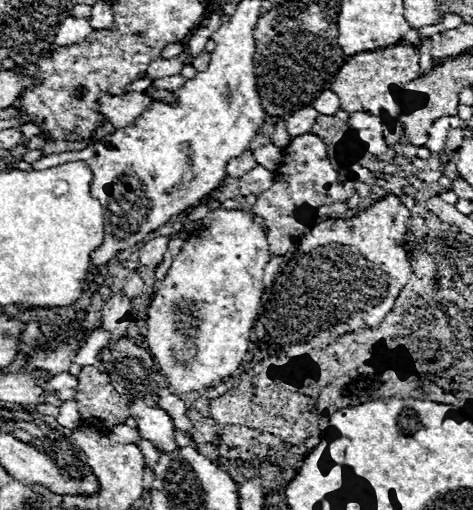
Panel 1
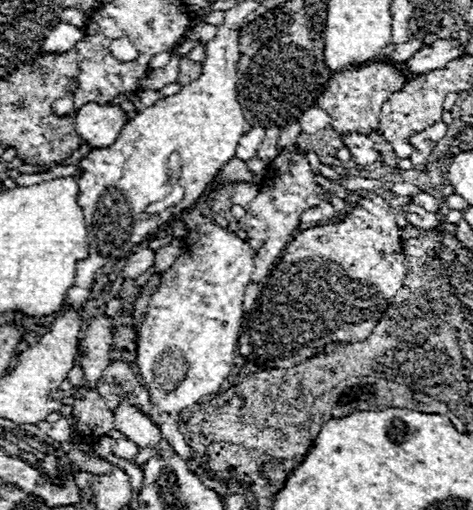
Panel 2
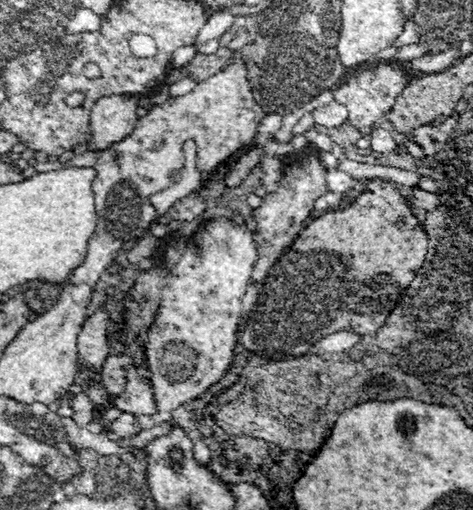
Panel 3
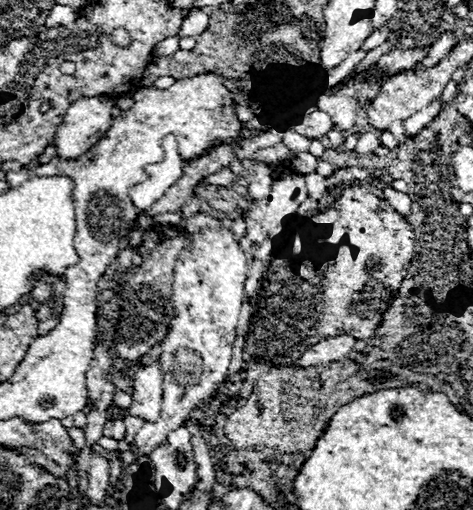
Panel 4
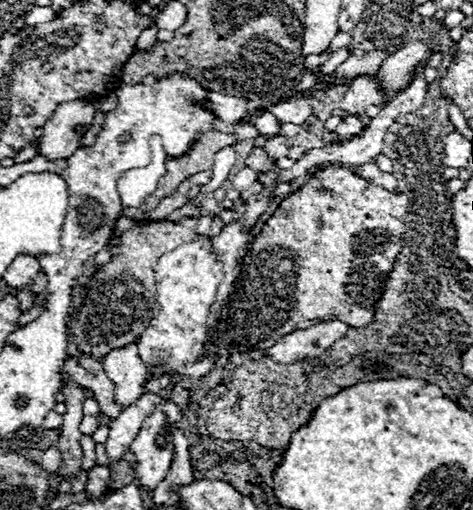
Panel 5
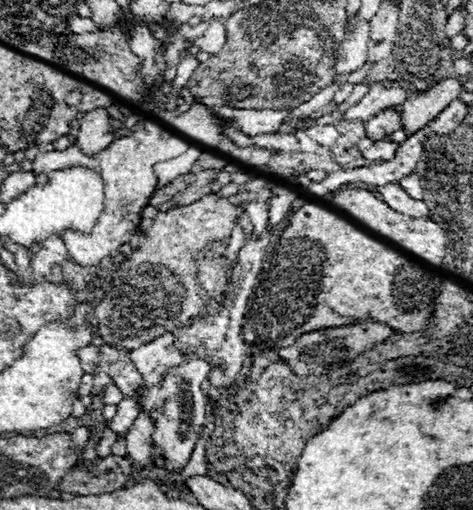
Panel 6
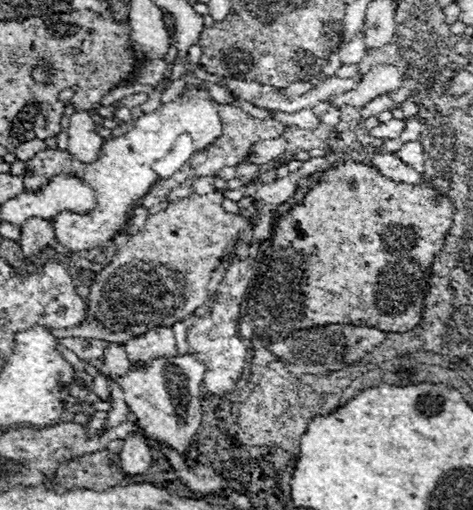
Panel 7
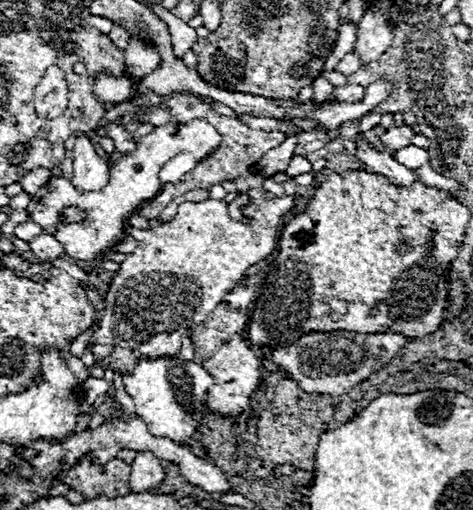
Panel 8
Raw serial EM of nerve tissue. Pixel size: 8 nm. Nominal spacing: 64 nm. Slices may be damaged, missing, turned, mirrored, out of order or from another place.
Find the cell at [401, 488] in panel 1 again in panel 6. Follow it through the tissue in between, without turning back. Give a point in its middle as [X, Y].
[397, 469]

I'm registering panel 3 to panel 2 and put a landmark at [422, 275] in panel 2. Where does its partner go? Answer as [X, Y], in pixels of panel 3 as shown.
[435, 263]

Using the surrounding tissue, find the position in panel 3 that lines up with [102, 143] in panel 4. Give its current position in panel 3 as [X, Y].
[126, 143]

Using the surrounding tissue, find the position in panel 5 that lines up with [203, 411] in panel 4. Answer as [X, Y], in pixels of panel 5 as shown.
[179, 400]

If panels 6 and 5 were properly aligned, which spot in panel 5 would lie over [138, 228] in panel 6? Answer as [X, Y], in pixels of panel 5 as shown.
[107, 238]

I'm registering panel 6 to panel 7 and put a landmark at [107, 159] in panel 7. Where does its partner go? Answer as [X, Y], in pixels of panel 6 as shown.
[114, 160]

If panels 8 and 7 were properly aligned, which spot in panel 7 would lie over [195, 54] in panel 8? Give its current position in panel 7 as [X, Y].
[203, 39]

